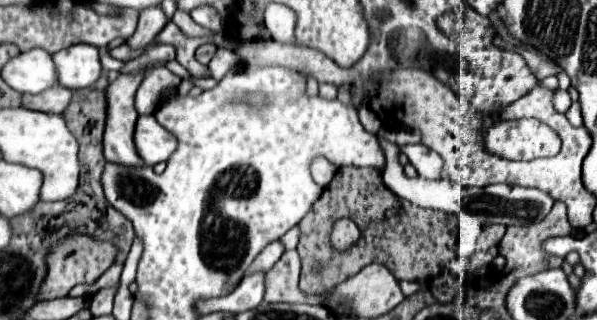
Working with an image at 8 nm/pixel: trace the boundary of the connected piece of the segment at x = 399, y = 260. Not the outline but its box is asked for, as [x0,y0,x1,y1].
[296,167,487,297]

